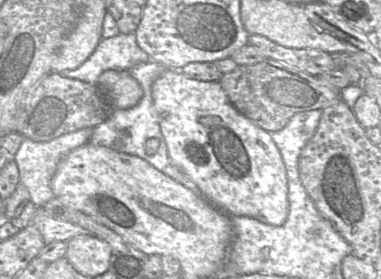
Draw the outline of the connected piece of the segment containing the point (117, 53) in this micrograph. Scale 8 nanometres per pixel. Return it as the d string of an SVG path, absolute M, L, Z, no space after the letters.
M135 33L102 38L92 55L74 70L60 74L66 78L79 79L97 84L99 76L106 70L130 70L137 64L148 62L149 55L137 44Z

